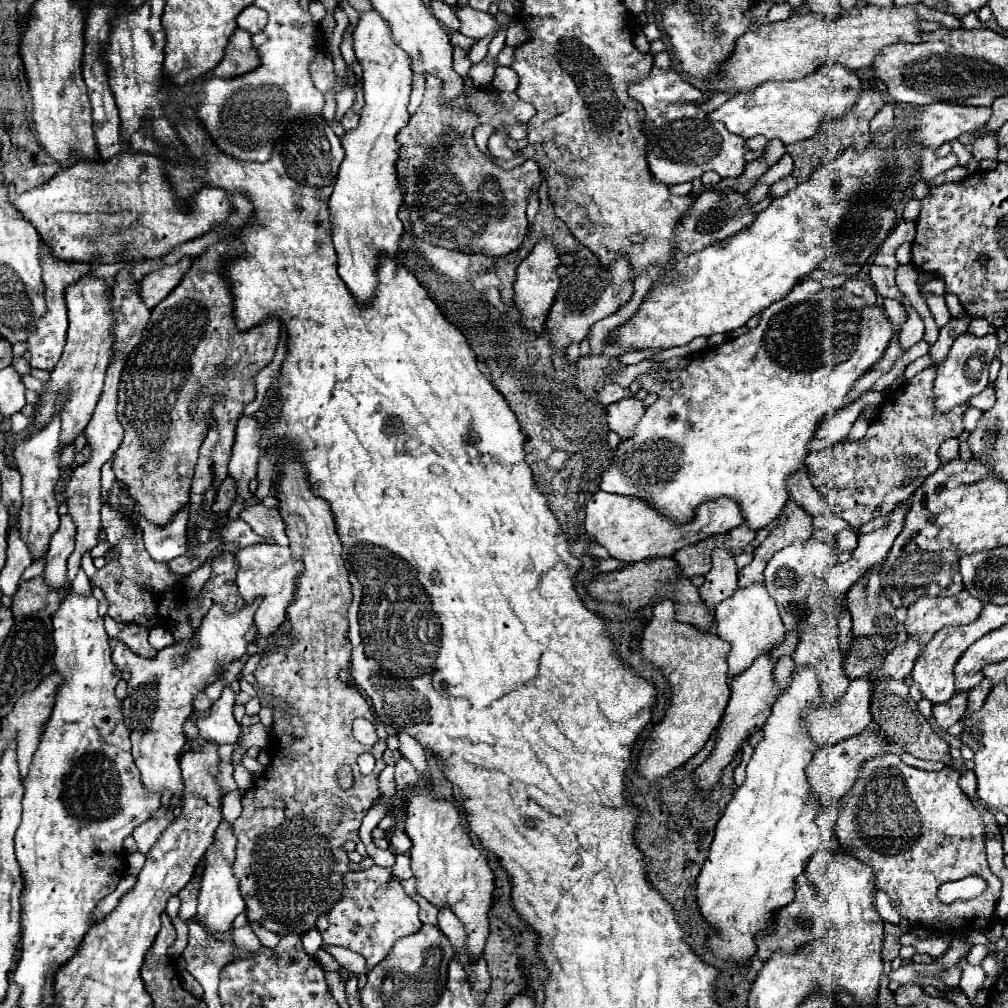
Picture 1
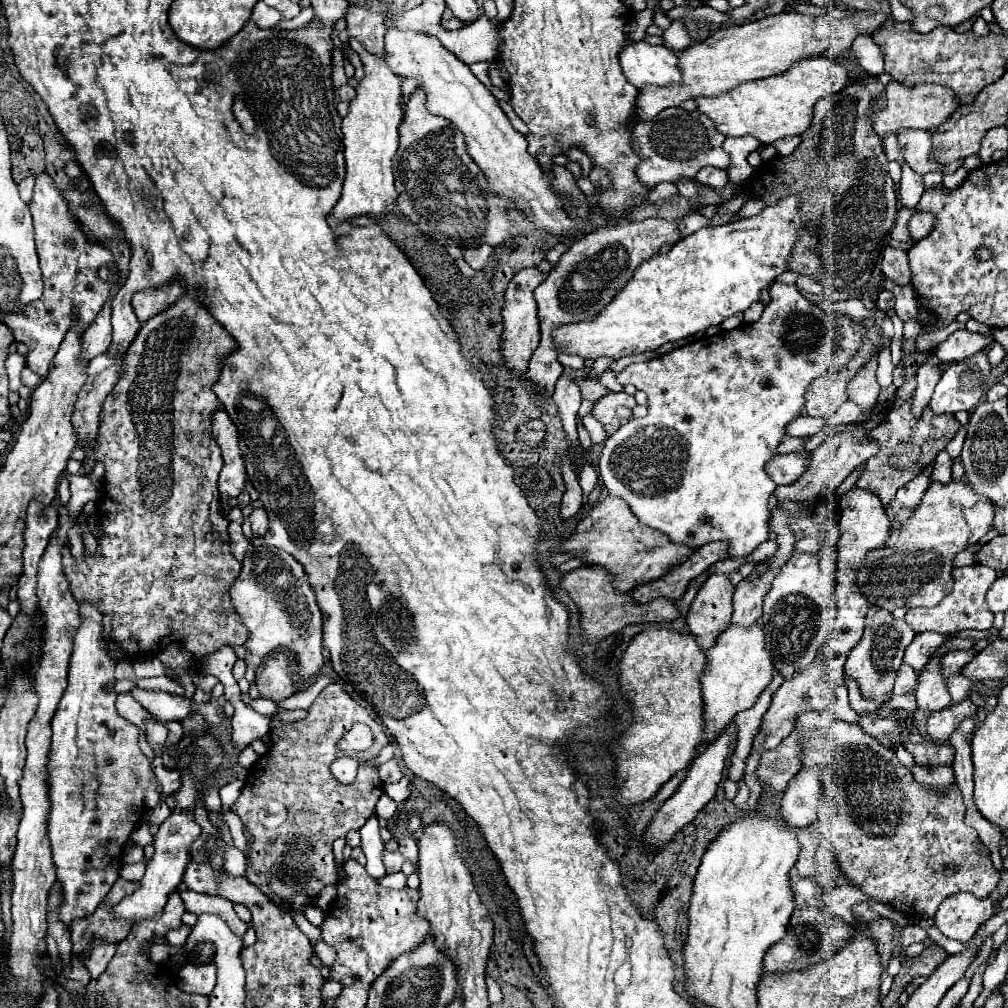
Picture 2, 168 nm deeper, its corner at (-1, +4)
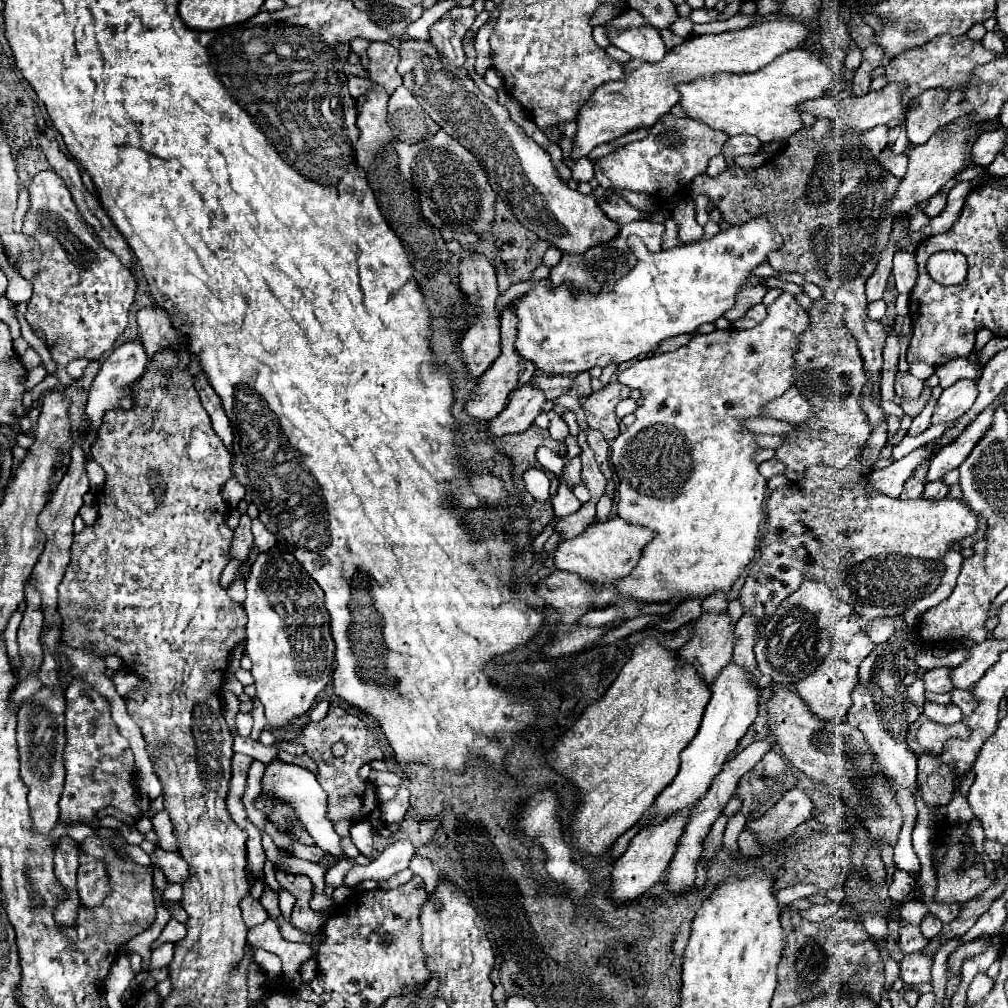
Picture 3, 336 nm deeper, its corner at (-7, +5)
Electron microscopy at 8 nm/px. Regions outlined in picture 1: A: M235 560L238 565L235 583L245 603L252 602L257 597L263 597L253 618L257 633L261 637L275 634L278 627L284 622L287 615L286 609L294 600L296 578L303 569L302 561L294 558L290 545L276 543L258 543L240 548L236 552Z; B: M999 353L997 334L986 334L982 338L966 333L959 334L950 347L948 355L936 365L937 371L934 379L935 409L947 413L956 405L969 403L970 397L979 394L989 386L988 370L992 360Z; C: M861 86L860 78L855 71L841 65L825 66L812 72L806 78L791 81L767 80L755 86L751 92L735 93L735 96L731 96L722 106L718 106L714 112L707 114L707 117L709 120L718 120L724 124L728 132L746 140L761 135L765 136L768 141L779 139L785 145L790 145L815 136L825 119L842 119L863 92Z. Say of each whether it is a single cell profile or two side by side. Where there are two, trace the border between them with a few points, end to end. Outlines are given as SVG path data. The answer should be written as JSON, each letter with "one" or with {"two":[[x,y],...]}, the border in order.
{"A":"one","B":"one","C":"one"}

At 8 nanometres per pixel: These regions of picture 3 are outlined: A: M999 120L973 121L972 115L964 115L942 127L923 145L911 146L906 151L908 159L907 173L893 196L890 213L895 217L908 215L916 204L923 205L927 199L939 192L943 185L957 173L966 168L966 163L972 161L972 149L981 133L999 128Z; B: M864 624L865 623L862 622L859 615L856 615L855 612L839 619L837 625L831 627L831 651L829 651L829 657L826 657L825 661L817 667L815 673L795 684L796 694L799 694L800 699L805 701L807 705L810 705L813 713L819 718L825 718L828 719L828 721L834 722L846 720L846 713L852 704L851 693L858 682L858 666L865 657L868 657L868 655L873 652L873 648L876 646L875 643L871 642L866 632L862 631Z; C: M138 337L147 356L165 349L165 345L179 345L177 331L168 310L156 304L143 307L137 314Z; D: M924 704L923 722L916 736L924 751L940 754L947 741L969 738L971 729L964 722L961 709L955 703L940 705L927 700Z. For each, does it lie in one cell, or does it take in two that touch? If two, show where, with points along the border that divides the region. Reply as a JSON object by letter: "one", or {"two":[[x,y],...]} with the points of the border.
{"A":"one","B":"one","C":"one","D":{"two":[[923,719],[928,717],[931,720],[944,724],[963,720]]}}

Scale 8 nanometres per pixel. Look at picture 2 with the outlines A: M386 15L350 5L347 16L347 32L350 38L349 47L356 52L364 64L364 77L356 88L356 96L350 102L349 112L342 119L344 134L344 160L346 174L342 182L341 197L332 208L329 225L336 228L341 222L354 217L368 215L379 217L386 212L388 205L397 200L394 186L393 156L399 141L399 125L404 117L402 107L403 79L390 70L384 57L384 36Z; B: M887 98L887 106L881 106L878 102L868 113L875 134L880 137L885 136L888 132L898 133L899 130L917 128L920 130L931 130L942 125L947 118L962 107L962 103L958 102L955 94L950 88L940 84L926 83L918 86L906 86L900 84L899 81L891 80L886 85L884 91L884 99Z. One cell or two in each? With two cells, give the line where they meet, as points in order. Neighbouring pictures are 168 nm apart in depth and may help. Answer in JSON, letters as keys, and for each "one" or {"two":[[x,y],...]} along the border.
{"A":{"two":[[351,37],[355,38],[371,53],[378,57],[382,56]]},"B":"one"}

